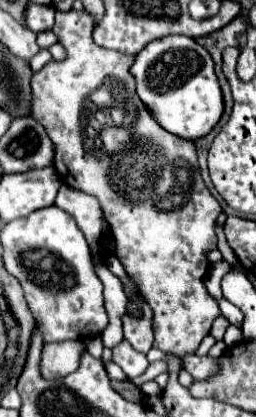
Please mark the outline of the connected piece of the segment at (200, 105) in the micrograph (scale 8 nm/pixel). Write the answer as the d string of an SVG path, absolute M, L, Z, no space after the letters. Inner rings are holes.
M164 36L152 40L140 50L130 66L136 80L136 92L154 120L170 134L184 140L198 140L206 136L224 112L222 92L214 74L214 62L206 48L188 36Z

